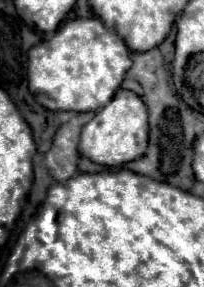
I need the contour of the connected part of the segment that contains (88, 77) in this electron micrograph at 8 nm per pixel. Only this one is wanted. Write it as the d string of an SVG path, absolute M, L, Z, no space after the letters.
M95 16L75 18L61 24L51 40L29 50L29 90L35 94L37 102L49 110L75 110L75 112L101 110L115 96L129 68L131 68L131 50L117 32L107 30L103 22Z

